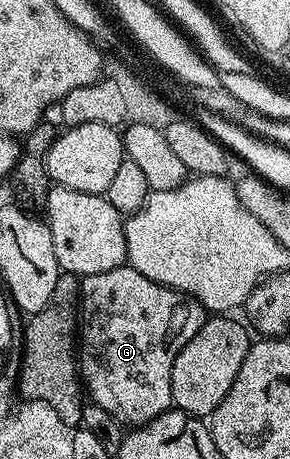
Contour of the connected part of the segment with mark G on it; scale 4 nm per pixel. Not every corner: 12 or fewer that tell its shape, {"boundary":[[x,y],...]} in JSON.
{"boundary":[[130,265],[80,279],[83,390],[135,429],[173,406],[198,300]]}

